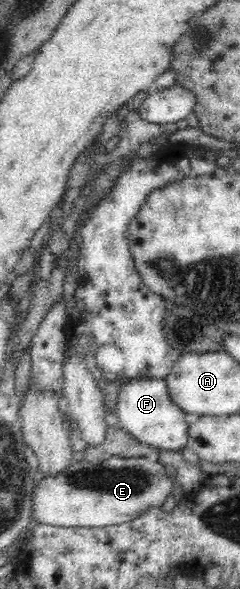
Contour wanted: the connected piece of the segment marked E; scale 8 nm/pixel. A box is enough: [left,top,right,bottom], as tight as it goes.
[32,456,176,529]

